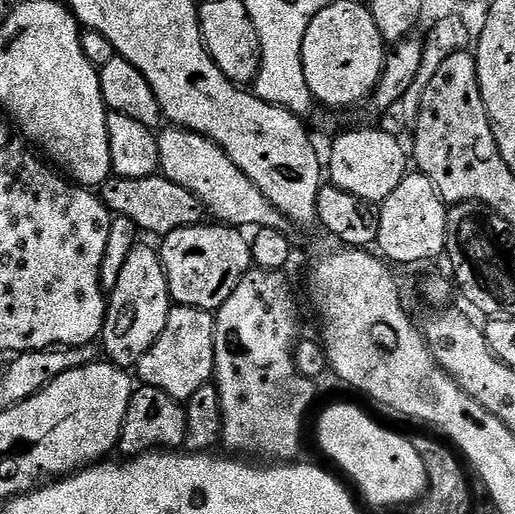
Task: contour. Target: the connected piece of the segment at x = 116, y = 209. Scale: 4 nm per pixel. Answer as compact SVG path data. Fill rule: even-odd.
M162 174L150 178L122 178L111 175L107 182L100 185L98 195L113 217L125 216L130 223L137 224L144 232L153 232L157 238L169 236L179 228L189 228L201 223L206 216L206 209L197 196L170 182Z

